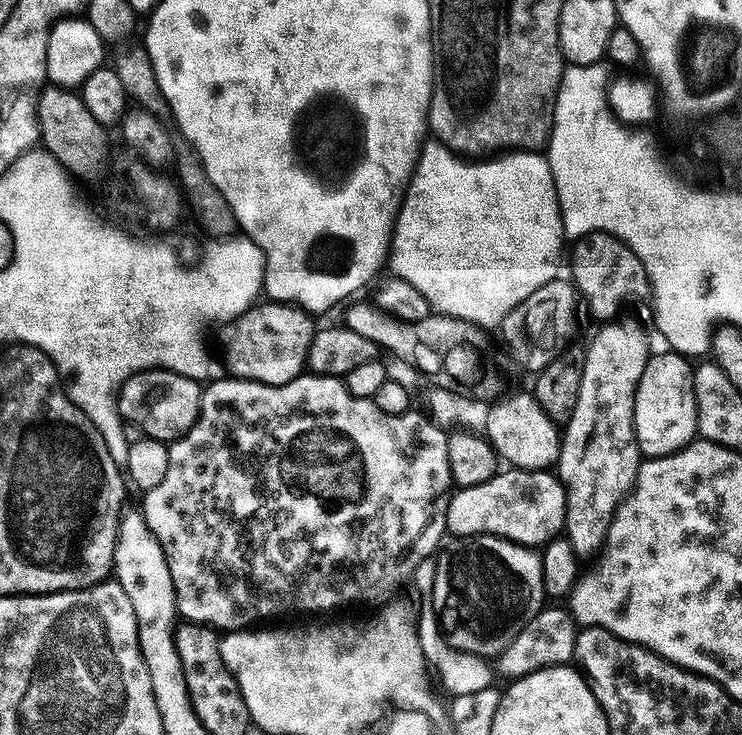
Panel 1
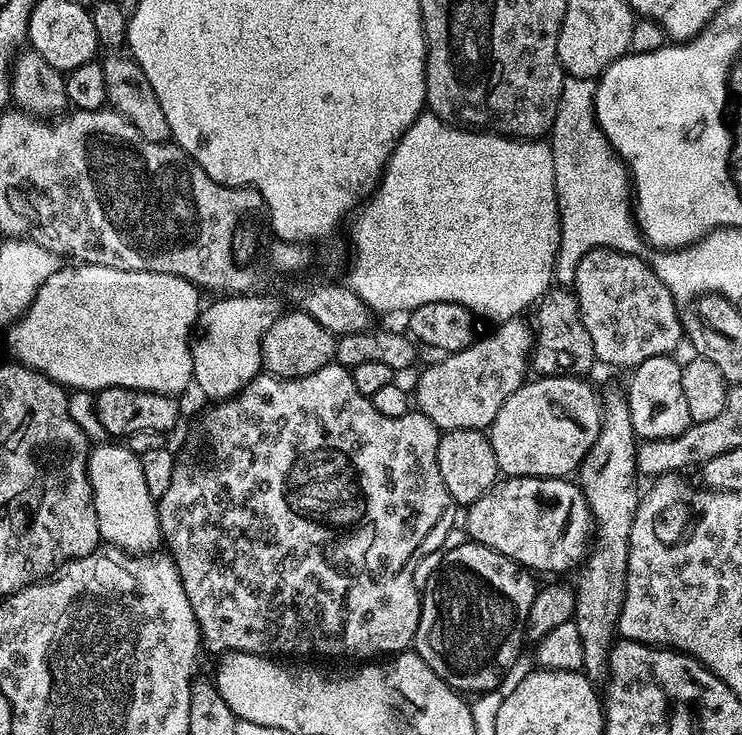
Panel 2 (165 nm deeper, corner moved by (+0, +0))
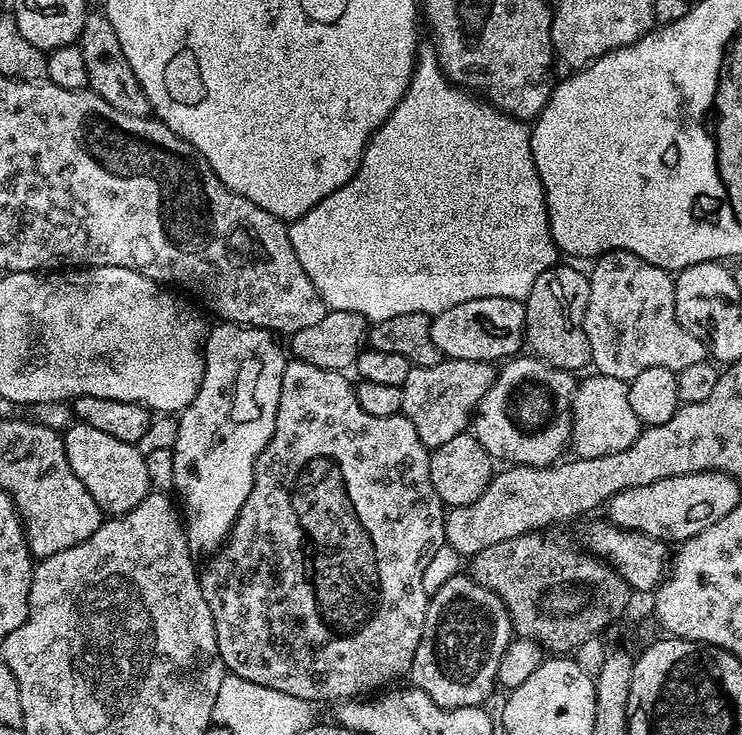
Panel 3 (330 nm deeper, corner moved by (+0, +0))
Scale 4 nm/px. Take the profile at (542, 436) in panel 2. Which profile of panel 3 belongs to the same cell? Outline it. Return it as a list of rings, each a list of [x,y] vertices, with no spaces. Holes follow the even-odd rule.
[[[591,374],[581,379],[572,395],[572,438],[570,448],[579,459],[602,458],[611,452],[634,446],[642,425],[628,397],[628,384],[618,378]]]

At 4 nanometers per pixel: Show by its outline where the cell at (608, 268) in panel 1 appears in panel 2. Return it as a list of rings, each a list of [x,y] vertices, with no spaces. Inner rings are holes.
[[[592,248],[578,262],[574,291],[580,307],[580,320],[590,334],[594,354],[602,365],[613,364],[616,368],[637,368],[646,358],[672,356],[680,340],[685,339],[684,325],[680,322],[678,302],[670,290],[658,278],[651,263],[640,254],[619,252],[613,248]]]

